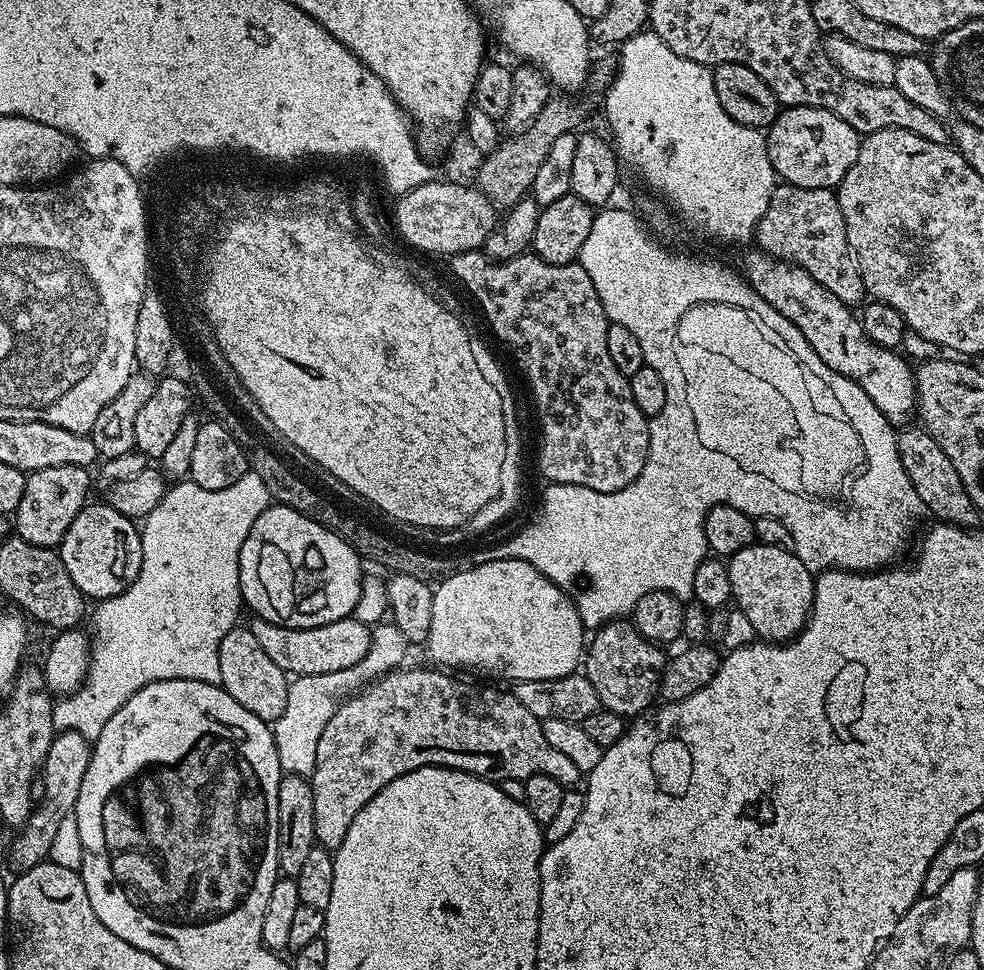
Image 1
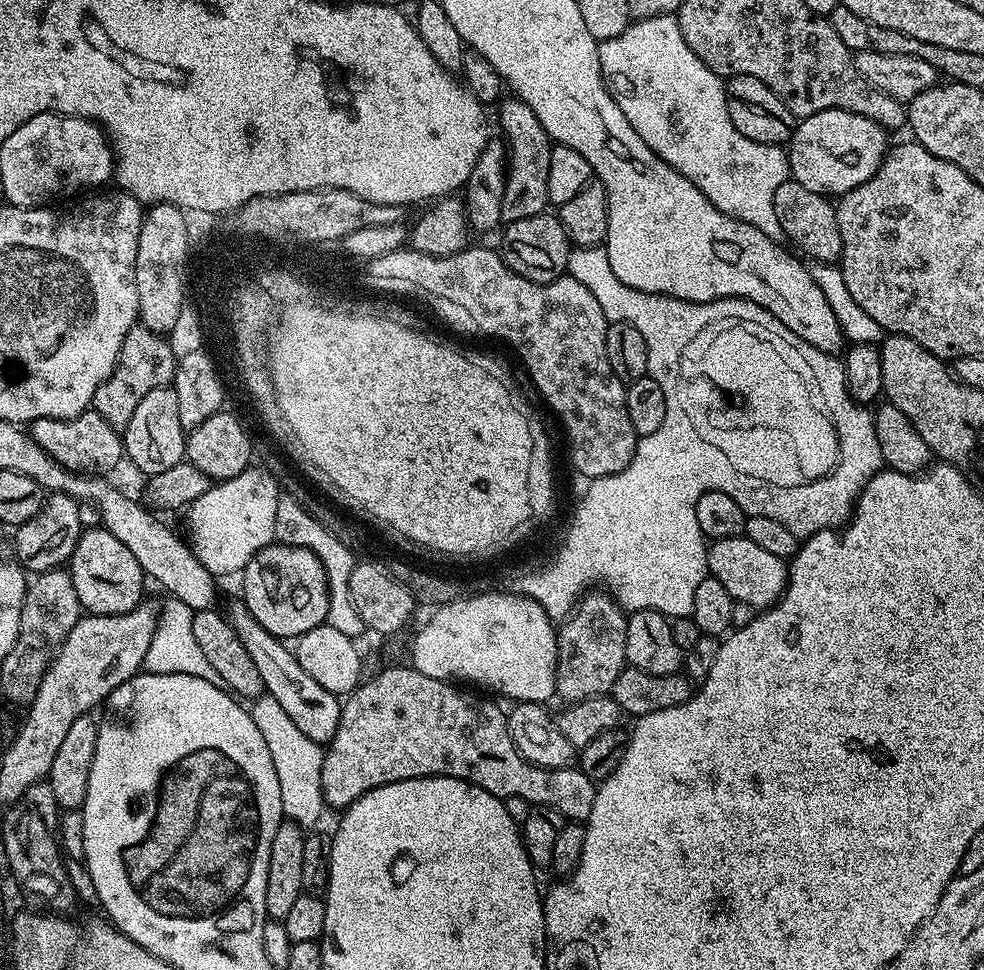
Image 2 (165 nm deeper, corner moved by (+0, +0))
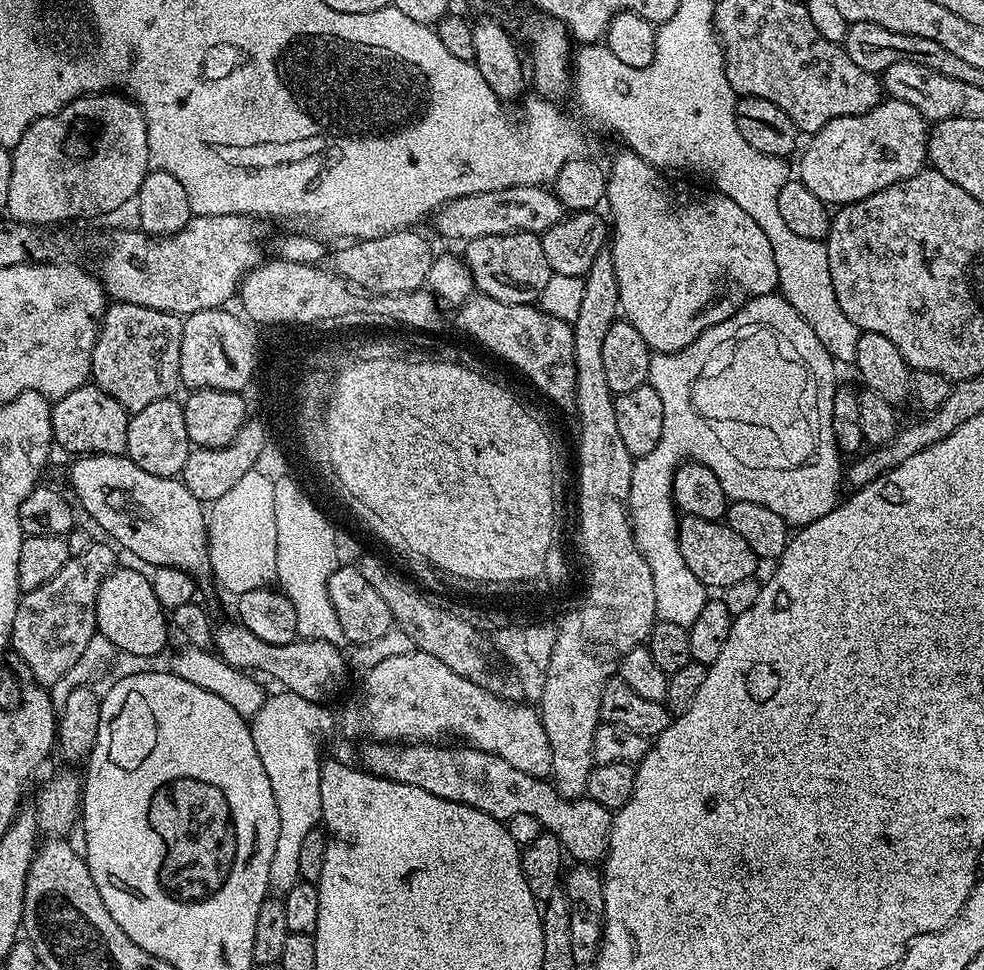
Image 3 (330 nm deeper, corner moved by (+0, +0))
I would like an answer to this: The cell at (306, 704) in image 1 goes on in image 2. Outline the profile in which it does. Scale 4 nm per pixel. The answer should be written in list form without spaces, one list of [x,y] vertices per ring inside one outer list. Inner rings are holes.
[[[265,694],[255,697],[251,701],[250,711],[254,718],[254,726],[258,726],[262,738],[266,738],[266,746],[270,749],[270,758],[274,761],[274,774],[278,774],[278,790],[282,790],[282,806],[285,817],[294,821],[295,824],[299,824],[305,830],[315,829],[319,825],[316,823],[319,822],[320,815],[326,812],[322,794],[324,748],[317,741],[306,738],[306,734],[302,734],[302,730],[298,730],[298,726],[294,722],[290,722],[290,714],[286,714],[286,710],[282,710],[282,706],[278,706],[278,702],[274,702],[272,696]]]

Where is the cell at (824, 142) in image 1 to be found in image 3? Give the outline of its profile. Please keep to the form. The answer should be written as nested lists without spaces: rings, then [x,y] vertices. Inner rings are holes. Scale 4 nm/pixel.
[[[881,99],[874,110],[857,116],[834,118],[811,137],[800,160],[798,178],[829,206],[853,204],[878,190],[918,174],[928,159],[929,121],[914,106]]]

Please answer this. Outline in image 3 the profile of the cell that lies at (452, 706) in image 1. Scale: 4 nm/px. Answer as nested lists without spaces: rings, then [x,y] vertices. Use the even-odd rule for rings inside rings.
[[[368,742],[360,752],[359,763],[363,771],[380,776],[383,780],[393,780],[406,786],[418,786],[418,790],[426,790],[430,794],[438,794],[438,798],[446,798],[450,802],[458,802],[466,806],[474,806],[496,820],[507,822],[514,814],[534,814],[538,818],[541,829],[547,830],[560,839],[560,843],[573,861],[595,865],[608,855],[608,835],[612,829],[613,813],[606,806],[587,798],[565,798],[556,789],[555,783],[547,779],[522,774],[522,770],[514,770],[510,762],[498,758],[480,748],[474,748],[464,742]]]

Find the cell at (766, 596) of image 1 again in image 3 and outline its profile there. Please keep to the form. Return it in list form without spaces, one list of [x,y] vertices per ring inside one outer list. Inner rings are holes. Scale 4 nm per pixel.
[[[684,516],[679,521],[676,534],[680,543],[682,558],[686,558],[686,566],[694,573],[694,578],[704,584],[705,589],[723,590],[734,586],[734,582],[751,580],[757,575],[758,558],[750,546],[726,522]]]

